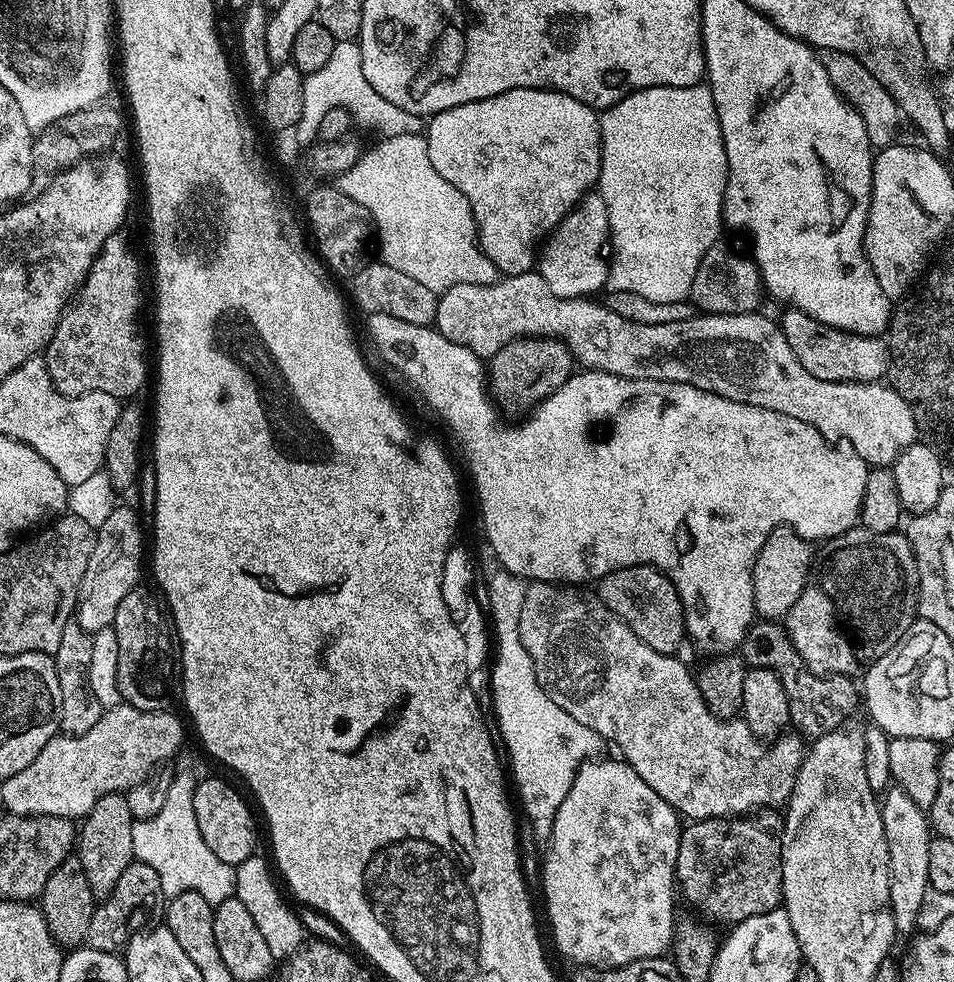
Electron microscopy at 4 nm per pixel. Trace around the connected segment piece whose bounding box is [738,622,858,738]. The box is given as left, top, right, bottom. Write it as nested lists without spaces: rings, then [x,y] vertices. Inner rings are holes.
[[[753,623],[744,635],[738,652],[743,656],[748,668],[770,670],[780,677],[782,690],[786,690],[786,698],[790,702],[788,719],[791,727],[801,737],[815,738],[824,735],[825,732],[831,732],[843,721],[840,719],[848,715],[852,707],[858,704],[857,681],[850,676],[818,676],[810,671],[802,654],[794,650],[794,642],[790,642],[783,623]]]

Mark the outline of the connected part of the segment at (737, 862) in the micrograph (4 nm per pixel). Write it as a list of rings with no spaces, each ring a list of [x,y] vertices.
[[[757,810],[747,816],[729,816],[723,820],[697,820],[680,833],[676,884],[678,892],[692,908],[701,912],[705,921],[735,926],[754,914],[766,914],[781,907],[784,899],[780,873],[780,841],[784,831],[784,816],[776,810]]]

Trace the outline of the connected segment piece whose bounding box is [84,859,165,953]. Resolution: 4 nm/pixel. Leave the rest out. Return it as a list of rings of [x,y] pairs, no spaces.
[[[133,859],[132,864],[122,870],[114,890],[109,896],[103,897],[102,903],[94,910],[94,918],[90,918],[90,930],[86,930],[84,944],[94,950],[119,953],[127,945],[128,939],[141,931],[156,911],[161,911],[164,899],[165,894],[162,882],[158,882],[158,874],[154,874],[154,869],[142,861]]]

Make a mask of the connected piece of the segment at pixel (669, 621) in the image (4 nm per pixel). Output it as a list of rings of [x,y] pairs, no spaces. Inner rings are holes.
[[[648,564],[619,568],[600,577],[598,587],[600,601],[620,616],[650,650],[658,650],[663,656],[676,656],[679,648],[686,644],[684,607],[678,598],[678,590],[672,579],[657,568]]]

